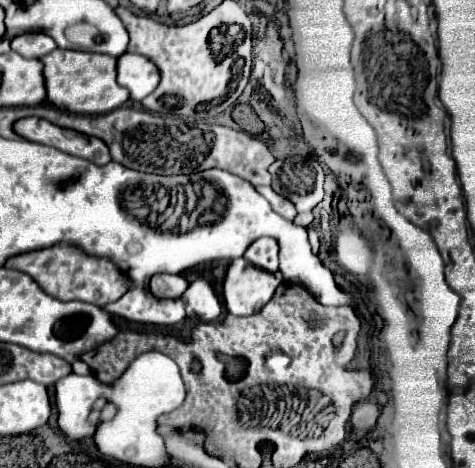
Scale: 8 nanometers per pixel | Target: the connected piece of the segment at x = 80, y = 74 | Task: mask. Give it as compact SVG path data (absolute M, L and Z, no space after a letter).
M54 49L40 61L44 65L42 73L46 81L46 99L62 111L102 115L122 107L128 101L128 91L116 83L116 59L110 55Z

